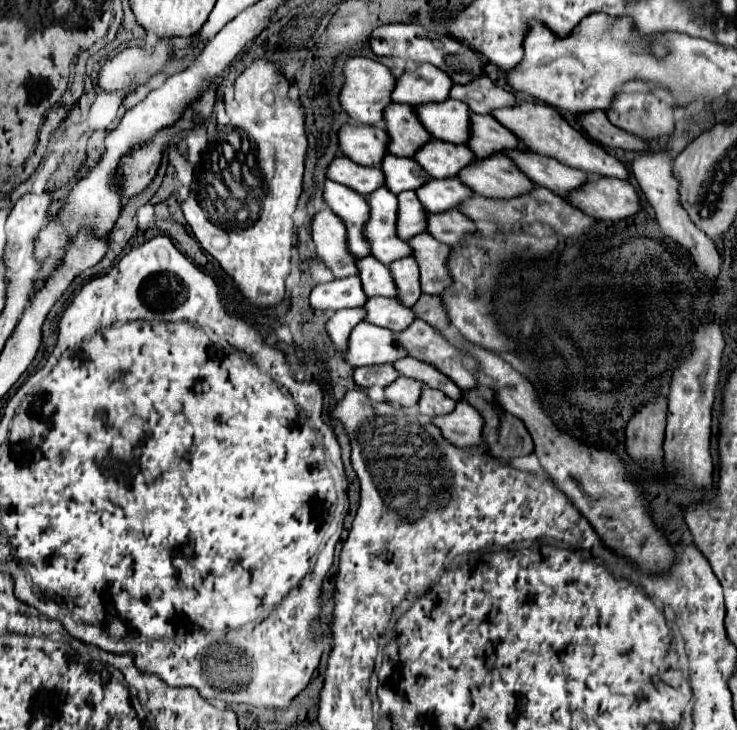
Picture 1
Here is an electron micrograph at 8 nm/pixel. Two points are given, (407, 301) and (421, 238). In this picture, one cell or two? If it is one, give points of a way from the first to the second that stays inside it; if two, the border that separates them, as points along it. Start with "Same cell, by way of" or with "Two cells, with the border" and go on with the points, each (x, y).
Two cells, with the border (411, 256), (415, 259), (415, 262), (418, 264), (419, 267), (421, 294)

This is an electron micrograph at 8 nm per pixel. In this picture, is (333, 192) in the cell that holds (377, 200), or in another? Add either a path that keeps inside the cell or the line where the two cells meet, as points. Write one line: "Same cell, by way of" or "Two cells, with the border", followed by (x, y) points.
Two cells, with the border (365, 196), (367, 201), (368, 216), (366, 224), (363, 224), (362, 231), (363, 238), (366, 240), (367, 246), (370, 248), (370, 256)

